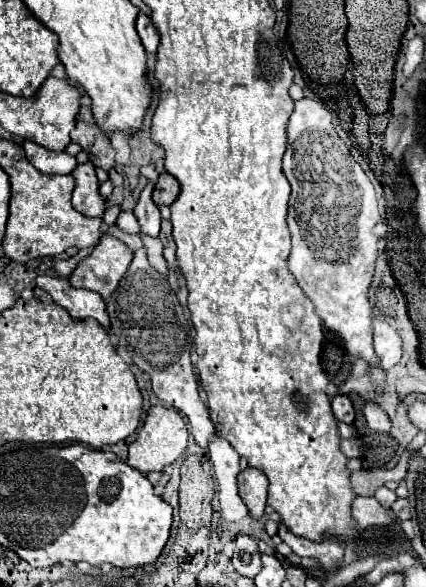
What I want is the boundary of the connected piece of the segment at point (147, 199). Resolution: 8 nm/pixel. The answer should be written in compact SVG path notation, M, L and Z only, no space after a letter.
M147 183L145 189L141 191L141 197L137 201L137 207L135 207L135 217L141 225L141 233L145 235L151 235L151 237L157 237L159 235L159 223L161 223L161 215L159 215L159 209L157 205L153 203L151 199L151 193L153 193L153 187L155 183Z

